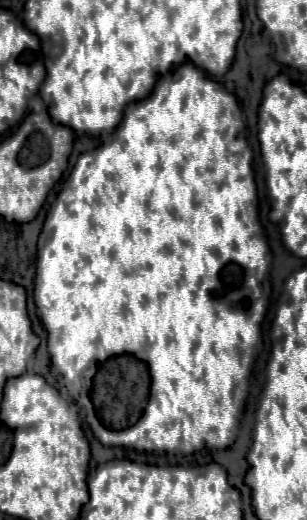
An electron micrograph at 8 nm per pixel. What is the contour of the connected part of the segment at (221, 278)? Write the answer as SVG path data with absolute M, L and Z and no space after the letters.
M184 63L172 69L170 73L160 77L150 97L130 103L126 107L126 113L114 131L114 139L108 145L96 151L82 153L78 157L64 188L47 212L42 233L38 237L34 301L42 325L48 331L48 353L52 359L50 361L52 367L60 373L60 381L70 389L72 399L80 405L82 421L90 427L96 439L102 445L106 445L104 447L112 445L112 447L125 448L127 453L128 450L136 449L135 451L139 453L153 454L156 459L156 464L153 465L157 466L191 466L191 463L193 466L199 462L199 454L196 455L198 451L200 451L200 466L204 466L208 464L205 459L209 453L207 451L232 445L238 433L238 423L247 396L250 365L254 363L254 357L258 353L260 323L264 313L252 313L252 307L258 301L268 303L270 251L266 247L266 237L258 217L252 151L240 129L242 123L238 115L240 115L240 107L234 95L228 93L220 83L214 83L204 71L200 71L192 63Z

